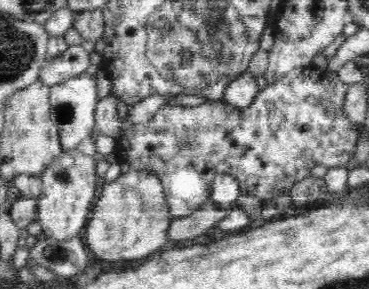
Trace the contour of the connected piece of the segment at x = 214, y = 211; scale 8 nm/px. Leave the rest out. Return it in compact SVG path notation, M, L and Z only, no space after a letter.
M208 201L186 218L172 219L166 229L166 247L183 248L194 244L195 239L202 239L216 223L228 217L223 207Z

